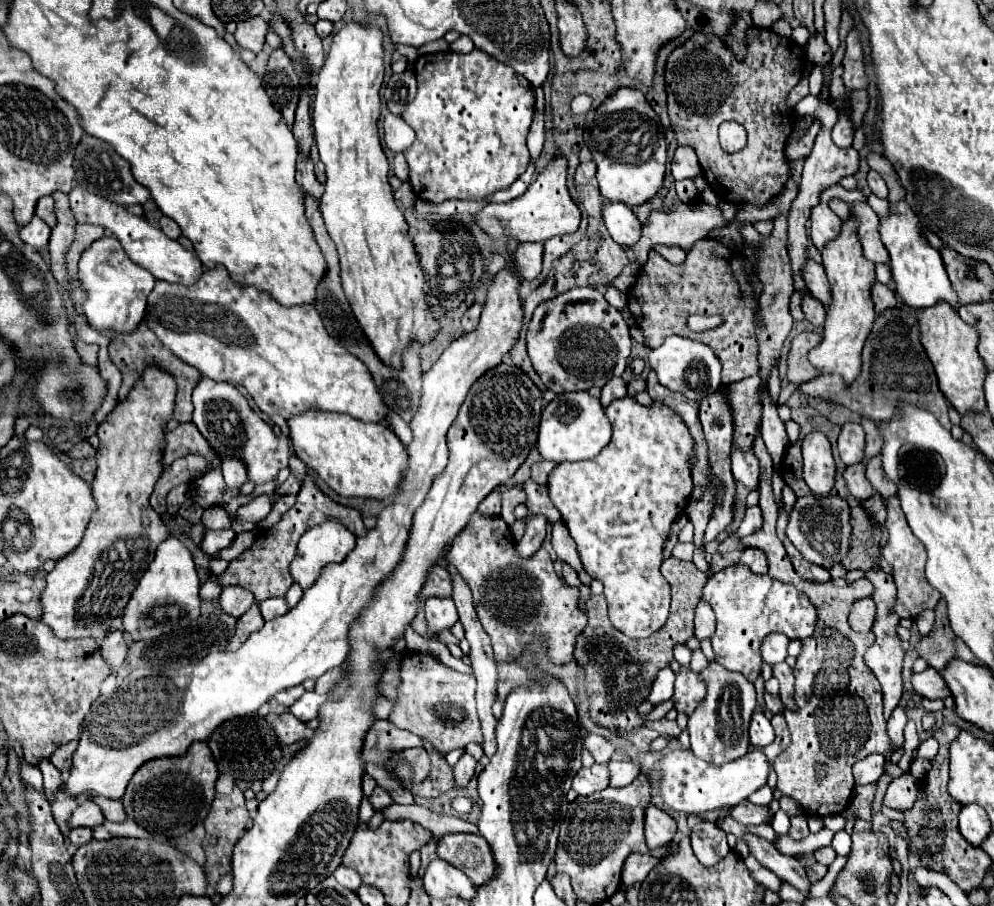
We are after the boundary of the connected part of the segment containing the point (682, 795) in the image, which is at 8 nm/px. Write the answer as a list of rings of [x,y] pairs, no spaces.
[[[672,749],[660,759],[658,785],[660,785],[662,801],[672,811],[686,813],[686,815],[702,815],[706,811],[738,805],[750,793],[754,793],[766,783],[768,771],[770,771],[770,761],[762,751],[746,753],[744,757],[718,767],[698,759],[692,753],[692,749]]]

